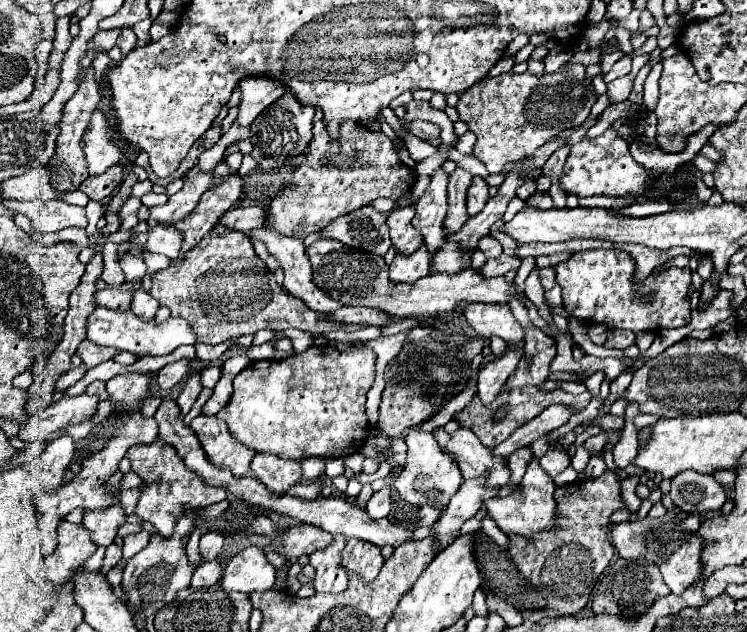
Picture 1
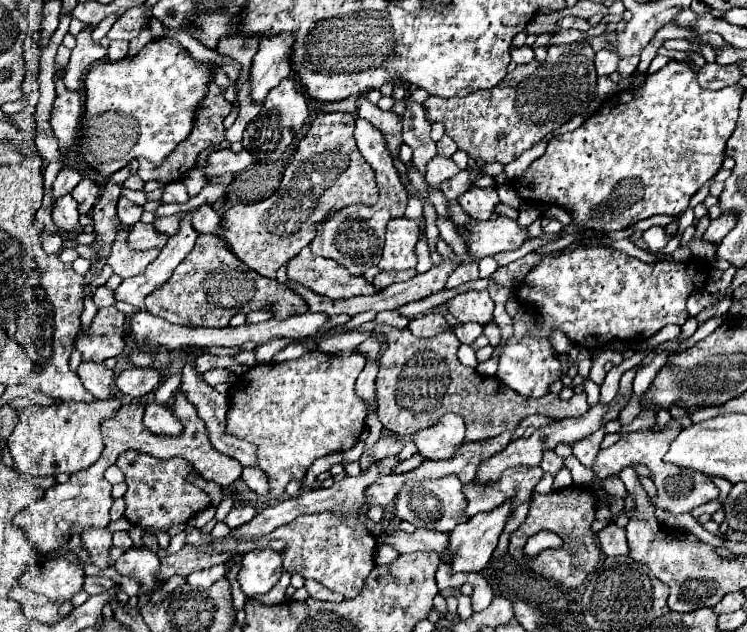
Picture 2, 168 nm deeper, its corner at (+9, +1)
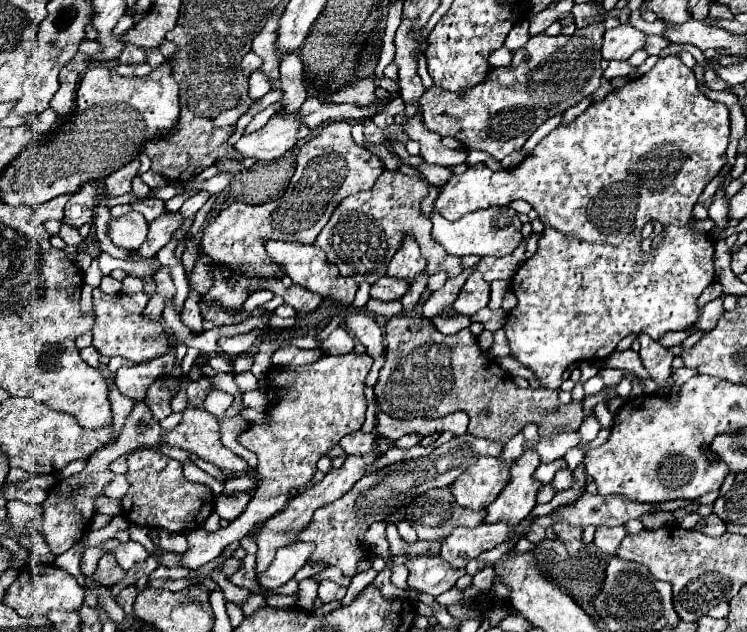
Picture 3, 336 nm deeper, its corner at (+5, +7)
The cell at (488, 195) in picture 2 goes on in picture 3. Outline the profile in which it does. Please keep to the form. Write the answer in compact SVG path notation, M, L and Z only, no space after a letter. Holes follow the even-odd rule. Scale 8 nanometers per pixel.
M670 55L670 57L658 59L658 63L646 75L642 75L638 79L630 79L624 87L614 89L612 93L608 93L600 101L594 101L574 123L570 123L566 127L564 125L556 127L514 169L504 169L504 171L494 173L486 165L478 163L474 167L468 167L468 171L462 175L452 175L452 181L448 181L448 185L444 185L440 189L440 197L436 199L434 209L440 211L440 215L446 217L448 221L458 221L462 215L478 211L478 209L506 207L514 199L524 199L538 211L538 217L544 223L544 235L540 239L540 247L538 247L536 255L526 259L524 265L520 265L520 269L512 277L512 291L518 299L518 305L508 313L508 321L504 325L504 331L508 337L510 355L534 373L534 377L538 379L542 389L560 389L562 373L572 363L584 361L584 359L586 361L590 361L590 359L602 361L604 357L608 357L608 353L612 353L616 349L620 339L624 339L626 335L646 333L658 341L666 331L682 331L682 329L686 329L686 325L696 321L696 299L715 279L714 267L712 267L714 265L714 241L710 241L708 233L690 231L688 225L690 225L692 207L694 207L698 195L718 175L718 171L728 163L726 161L728 137L730 137L730 111L728 111L728 107L724 103L716 103L716 101L708 99L698 89L694 71L688 69L676 55ZM650 221L662 223L668 231L666 231L664 241L652 253L644 253L640 249L640 241L642 241L640 233L642 233L642 227ZM548 225L552 229L556 229L556 233L548 233Z

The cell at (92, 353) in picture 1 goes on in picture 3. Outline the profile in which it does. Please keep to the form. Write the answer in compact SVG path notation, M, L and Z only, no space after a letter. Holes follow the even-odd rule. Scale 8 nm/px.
M96 287L92 291L92 301L94 301L94 315L96 315L96 321L92 327L92 335L94 335L92 345L98 349L100 355L106 355L106 357L120 355L136 363L142 363L142 361L160 357L168 351L168 333L164 331L164 327L154 325L142 317L144 307L148 303L146 293L106 295Z

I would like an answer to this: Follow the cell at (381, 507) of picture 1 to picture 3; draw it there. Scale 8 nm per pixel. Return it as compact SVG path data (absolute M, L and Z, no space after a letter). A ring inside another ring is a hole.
M358 311L358 313L348 313L346 317L346 327L360 339L360 343L366 347L366 353L372 355L376 361L382 351L384 351L384 339L382 339L382 329L378 327L376 319Z

